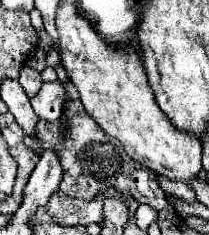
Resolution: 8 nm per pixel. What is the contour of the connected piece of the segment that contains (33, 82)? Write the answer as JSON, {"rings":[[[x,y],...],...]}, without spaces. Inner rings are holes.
{"rings":[[[23,67],[23,69],[21,69],[19,83],[21,83],[21,87],[25,89],[27,97],[35,97],[35,95],[39,93],[41,85],[43,85],[39,71],[35,71],[35,69],[31,69],[31,67]]]}

